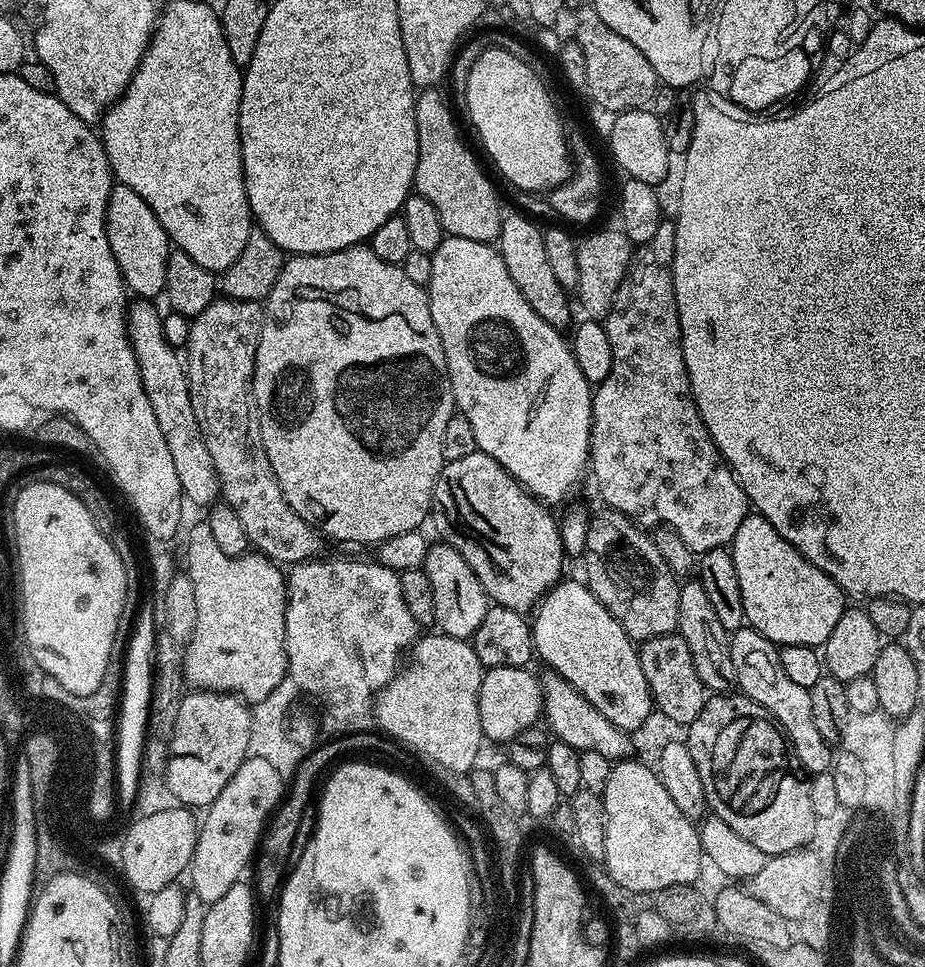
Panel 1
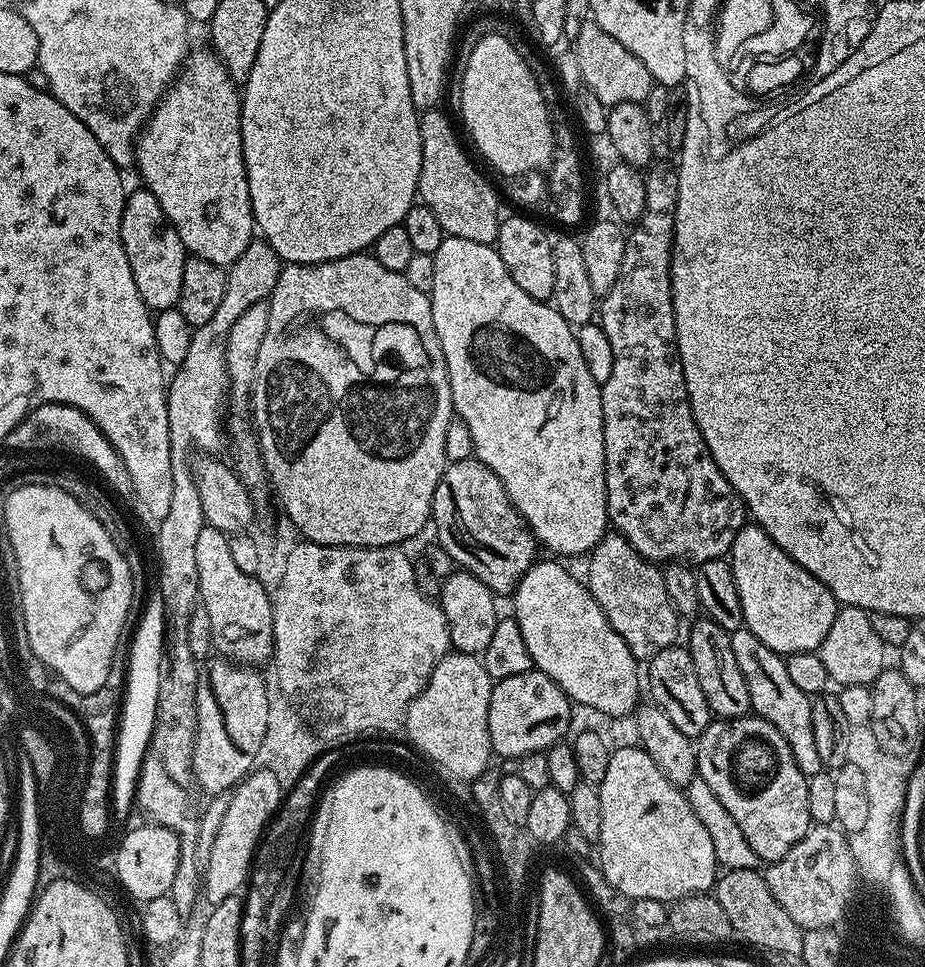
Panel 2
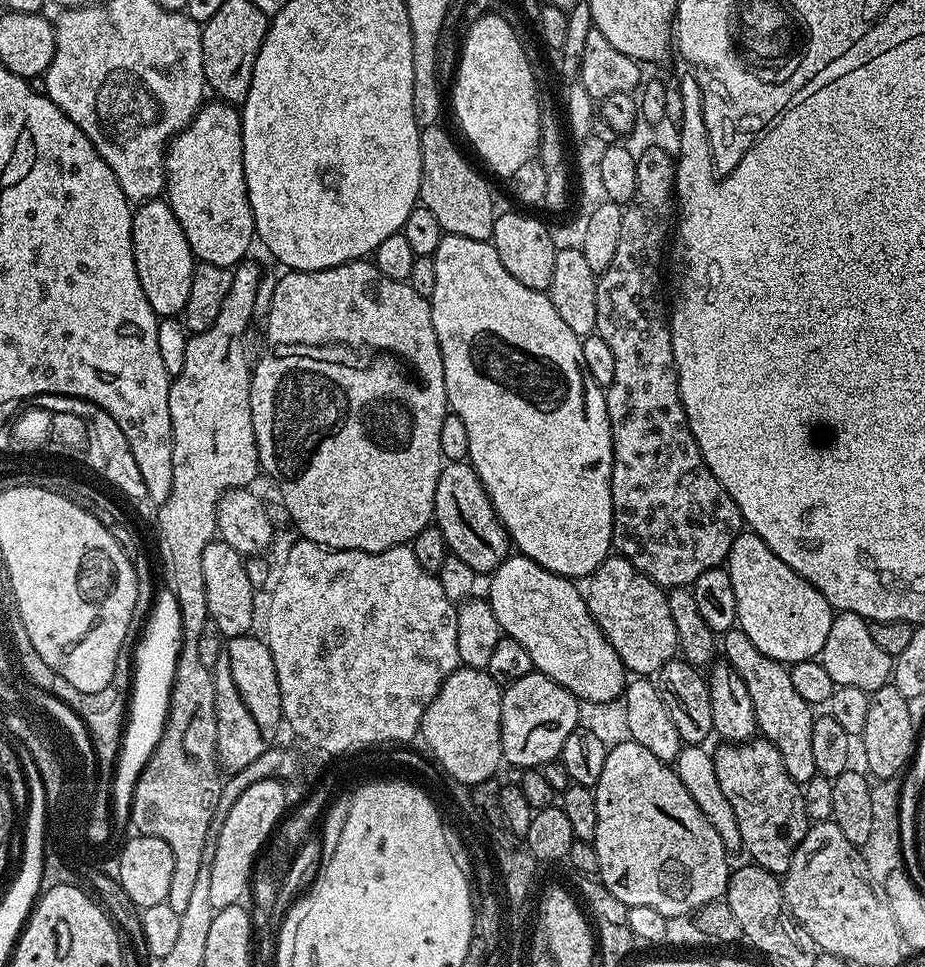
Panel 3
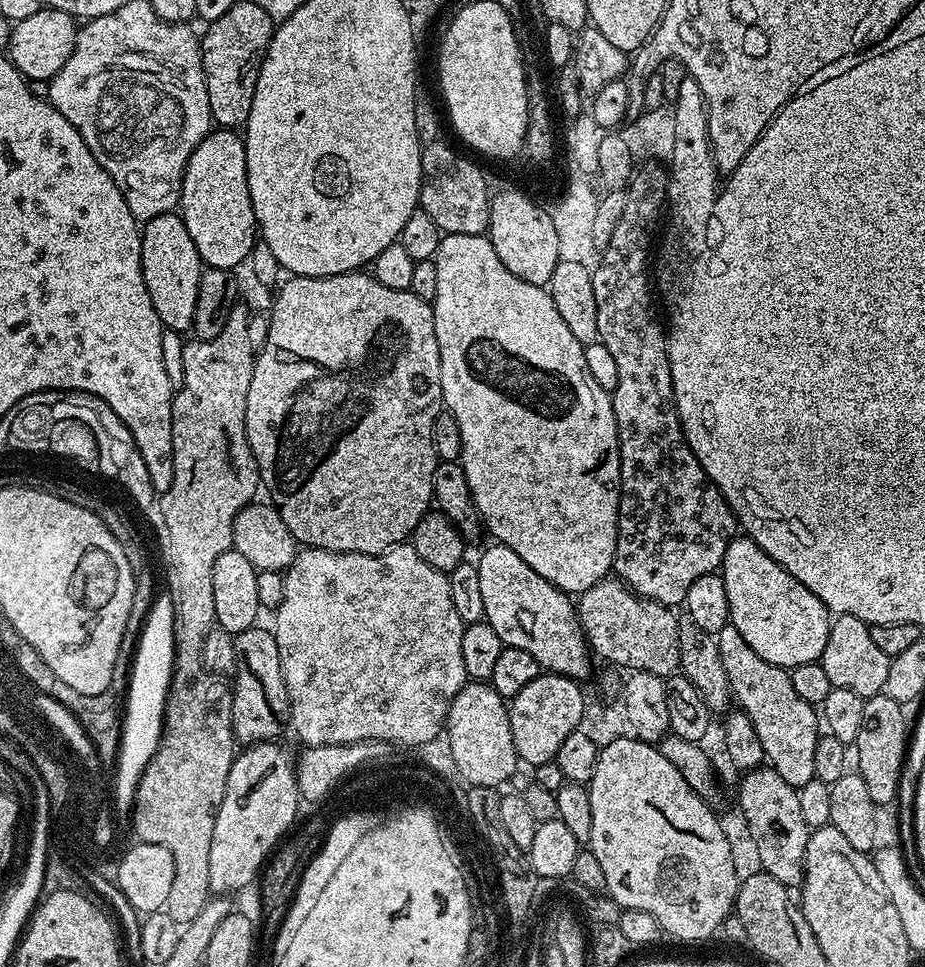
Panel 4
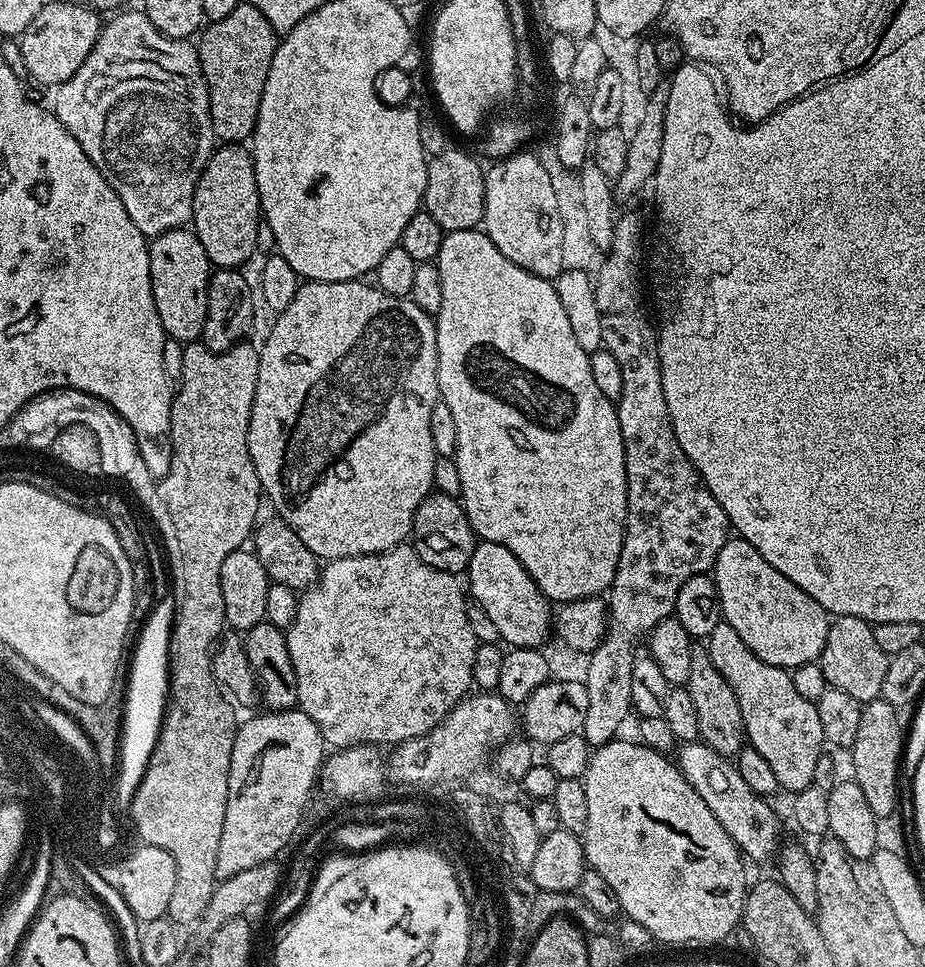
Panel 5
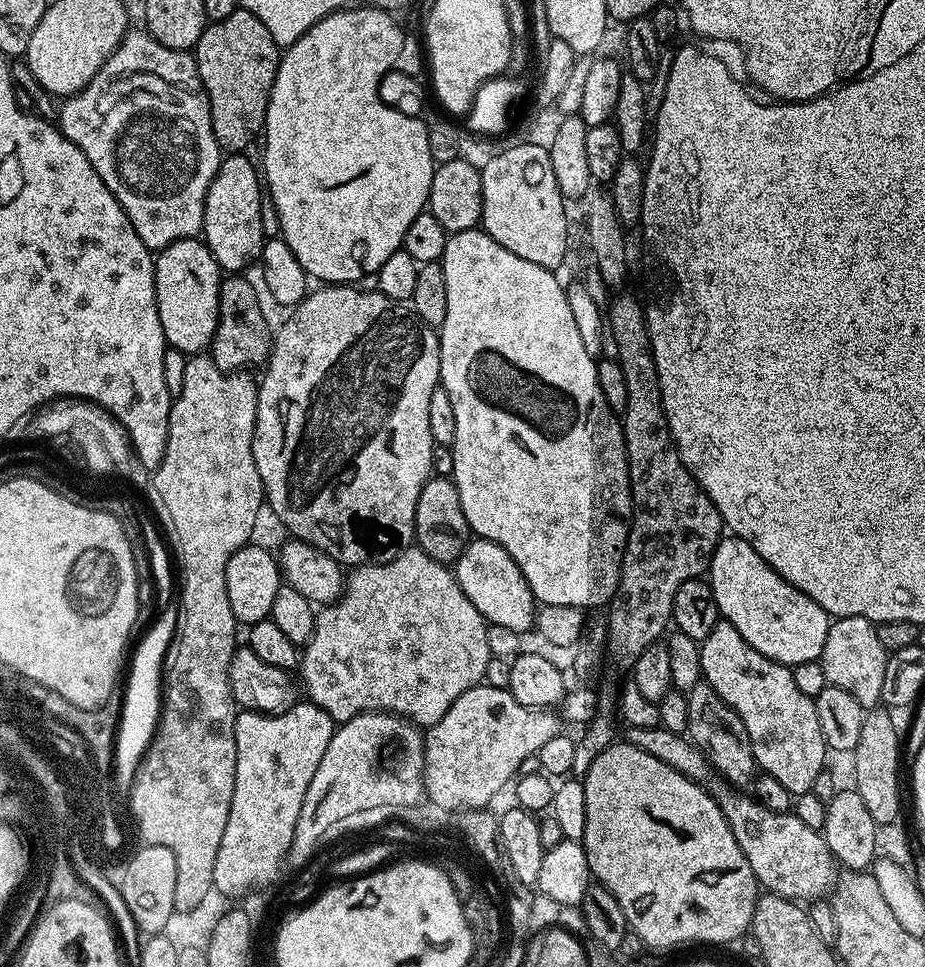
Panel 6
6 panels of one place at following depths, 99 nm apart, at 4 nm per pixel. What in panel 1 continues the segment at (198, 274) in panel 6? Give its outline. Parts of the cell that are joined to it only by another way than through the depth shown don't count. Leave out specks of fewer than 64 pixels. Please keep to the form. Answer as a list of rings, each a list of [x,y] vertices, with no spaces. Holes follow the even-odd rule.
[[[116,184],[112,190],[112,196],[108,199],[106,210],[106,234],[110,242],[110,250],[114,254],[114,262],[118,262],[118,270],[124,277],[125,285],[140,298],[156,298],[166,289],[166,270],[168,269],[168,254],[170,241],[162,222],[130,190],[130,186]]]

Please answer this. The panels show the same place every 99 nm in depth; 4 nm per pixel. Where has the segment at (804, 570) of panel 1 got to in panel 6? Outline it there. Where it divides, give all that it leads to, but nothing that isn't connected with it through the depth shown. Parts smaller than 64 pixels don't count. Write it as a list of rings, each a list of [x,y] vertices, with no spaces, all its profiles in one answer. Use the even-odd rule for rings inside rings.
[[[731,534],[720,539],[712,551],[706,579],[721,617],[730,621],[758,654],[789,666],[819,660],[822,646],[826,646],[828,612],[814,598],[783,580],[750,542]]]

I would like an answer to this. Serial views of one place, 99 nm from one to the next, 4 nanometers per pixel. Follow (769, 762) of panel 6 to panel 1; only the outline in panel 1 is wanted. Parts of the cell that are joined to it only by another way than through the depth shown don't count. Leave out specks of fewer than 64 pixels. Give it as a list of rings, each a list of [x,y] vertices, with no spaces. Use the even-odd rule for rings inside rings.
[[[745,626],[731,633],[730,662],[734,662],[736,688],[758,702],[758,706],[765,708],[777,720],[792,745],[792,755],[797,765],[808,774],[829,771],[834,755],[833,745],[822,736],[814,723],[809,689],[796,685],[786,670],[782,670],[780,648],[755,628]]]

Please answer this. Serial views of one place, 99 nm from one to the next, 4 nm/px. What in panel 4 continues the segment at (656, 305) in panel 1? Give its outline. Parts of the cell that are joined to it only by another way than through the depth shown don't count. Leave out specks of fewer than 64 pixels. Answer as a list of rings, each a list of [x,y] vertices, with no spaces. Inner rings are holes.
[[[644,164],[635,169],[632,174],[632,181],[624,192],[626,206],[622,210],[622,218],[618,218],[618,226],[614,226],[614,234],[610,234],[610,242],[602,250],[602,255],[594,268],[592,268],[592,281],[594,282],[594,302],[598,302],[598,340],[599,343],[610,350],[614,357],[614,363],[618,366],[618,386],[610,394],[612,397],[612,409],[614,418],[618,426],[618,446],[620,447],[620,505],[618,506],[618,526],[616,527],[616,557],[612,563],[615,575],[623,580],[629,588],[638,596],[644,596],[647,600],[653,600],[659,604],[669,606],[683,605],[686,598],[686,590],[690,590],[690,585],[702,574],[716,572],[723,565],[726,546],[737,535],[738,525],[736,515],[732,512],[732,507],[724,500],[723,494],[714,486],[714,482],[702,470],[698,458],[694,458],[694,450],[684,437],[684,431],[680,425],[680,419],[676,413],[676,403],[674,402],[674,386],[670,378],[670,358],[668,357],[668,337],[665,325],[656,317],[656,308],[652,305],[652,292],[648,289],[650,284],[650,256],[648,260],[648,243],[652,240],[652,227],[656,224],[656,219],[660,216],[660,211],[665,211],[668,199],[668,172],[660,164]]]

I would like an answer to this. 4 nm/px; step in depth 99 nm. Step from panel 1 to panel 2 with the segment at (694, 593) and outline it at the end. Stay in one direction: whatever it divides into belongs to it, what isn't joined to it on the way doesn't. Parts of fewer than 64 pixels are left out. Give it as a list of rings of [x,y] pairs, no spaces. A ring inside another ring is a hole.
[[[707,618],[693,619],[691,624],[686,647],[694,662],[694,674],[698,674],[698,682],[702,685],[702,694],[706,694],[709,713],[721,720],[749,715],[752,712],[750,690],[746,690],[746,678],[742,678],[742,670],[738,670],[738,662],[734,658],[732,633]]]

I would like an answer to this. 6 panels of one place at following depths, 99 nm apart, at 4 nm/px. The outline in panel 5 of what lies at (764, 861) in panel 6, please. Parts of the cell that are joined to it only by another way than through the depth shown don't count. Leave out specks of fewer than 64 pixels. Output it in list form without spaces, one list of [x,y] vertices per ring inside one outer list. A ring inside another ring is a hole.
[[[684,742],[675,749],[674,763],[680,772],[698,790],[698,798],[710,806],[710,814],[722,822],[722,830],[730,834],[737,848],[747,859],[764,860],[775,857],[781,847],[780,820],[763,796],[754,794],[742,774],[738,774],[735,763],[703,742]]]

